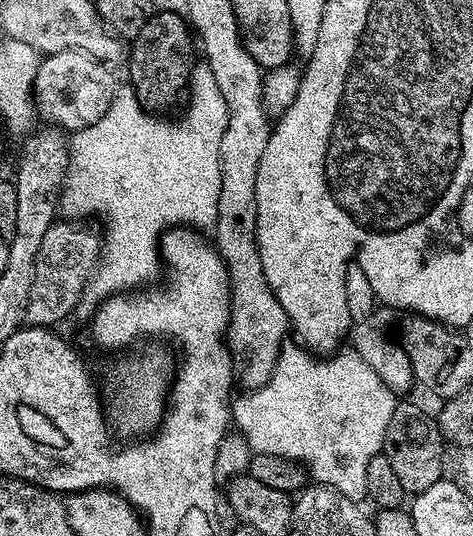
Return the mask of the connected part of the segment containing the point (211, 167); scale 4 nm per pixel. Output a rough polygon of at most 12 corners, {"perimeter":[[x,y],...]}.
{"perimeter":[[119,88],[68,141],[60,213],[106,221],[83,306],[151,284],[162,234],[218,214],[228,107]]}

